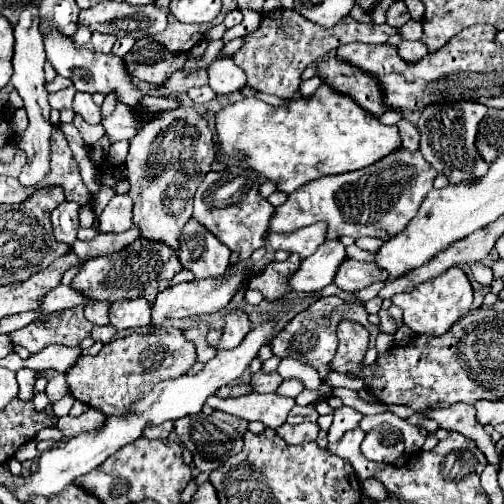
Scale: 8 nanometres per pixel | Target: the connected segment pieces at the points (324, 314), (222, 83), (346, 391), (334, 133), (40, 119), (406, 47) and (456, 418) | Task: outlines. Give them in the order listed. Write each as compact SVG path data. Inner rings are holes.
M329 296L329 298L321 298L317 300L315 304L311 304L307 310L303 310L301 314L297 314L285 328L283 332L279 332L273 340L271 340L271 350L275 356L279 356L281 360L285 358L293 358L293 360L303 360L303 364L315 368L319 372L319 376L323 376L323 380L327 378L327 374L331 372L331 366L329 362L333 360L335 356L335 350L337 350L337 336L335 336L335 328L337 328L337 320L355 320L359 324L367 324L367 330L371 334L369 338L369 350L365 354L365 360L363 364L365 366L373 366L375 360L377 360L377 352L375 352L375 338L379 334L379 328L373 326L369 320L367 320L369 312L365 310L363 304L347 304L345 300L337 298L337 296Z
M217 58L209 68L209 86L217 94L229 94L245 86L245 72L231 58Z
M337 387L333 388L333 396L342 400L343 405L352 407L363 415L371 415L388 411L384 404L369 404L359 398L358 391L349 388Z
M321 84L311 98L289 100L279 108L257 98L227 104L215 116L215 130L219 150L225 156L245 162L249 168L275 182L277 190L285 194L323 176L371 166L401 146L397 126L383 126L349 96L325 84Z
M27 4L23 8L19 22L15 24L15 54L13 54L13 76L11 84L19 92L19 96L25 102L25 110L29 116L29 126L19 138L19 148L25 150L27 162L21 170L19 182L23 186L39 186L49 172L49 134L51 134L51 120L49 120L49 102L47 102L47 90L45 90L45 78L43 78L43 64L45 64L45 52L43 52L43 38L39 32L39 6Z
M403 40L399 44L399 56L403 60L407 60L407 62L417 62L423 56L427 56L427 46L423 46L421 42L407 42L407 40Z
M457 402L457 404L451 404L449 408L429 408L419 414L423 414L429 420L439 422L439 426L445 430L455 430L455 432L461 432L463 436L475 440L475 444L485 452L489 464L491 466L499 464L499 454L495 450L495 442L483 430L483 426L477 422L475 408L471 404Z

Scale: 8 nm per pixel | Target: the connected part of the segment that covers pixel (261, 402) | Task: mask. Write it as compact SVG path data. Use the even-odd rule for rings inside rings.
M249 392L247 396L221 400L217 396L209 396L207 404L215 410L223 410L237 418L259 420L269 428L277 428L285 422L289 410L295 406L295 400L277 394L257 394Z

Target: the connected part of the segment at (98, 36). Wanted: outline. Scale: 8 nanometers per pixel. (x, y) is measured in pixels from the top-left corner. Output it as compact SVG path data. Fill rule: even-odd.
M93 32L93 36L91 36L91 48L95 50L95 52L103 52L103 54L109 54L111 52L111 48L113 48L113 44L115 44L115 36L111 36L111 34L101 34L101 32Z

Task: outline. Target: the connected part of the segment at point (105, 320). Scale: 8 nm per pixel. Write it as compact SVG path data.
M91 302L91 304L87 304L87 308L85 308L85 318L87 318L89 322L97 324L97 326L109 324L109 316L107 316L109 306L111 306L111 302Z

